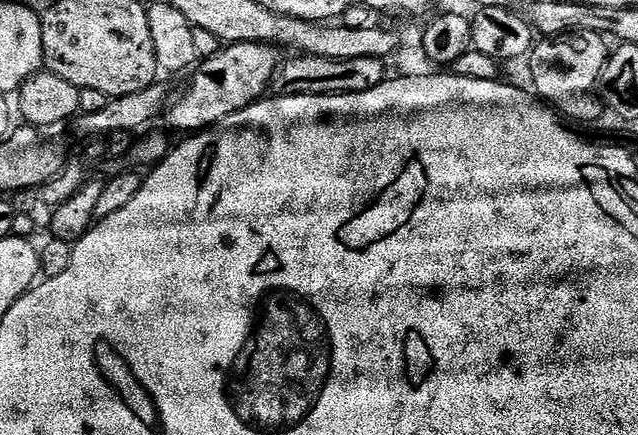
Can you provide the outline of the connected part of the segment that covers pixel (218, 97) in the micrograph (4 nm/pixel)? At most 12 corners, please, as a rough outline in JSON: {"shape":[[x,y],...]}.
{"shape":[[233,43],[191,72],[166,107],[207,131],[257,102],[282,66],[267,43]]}

